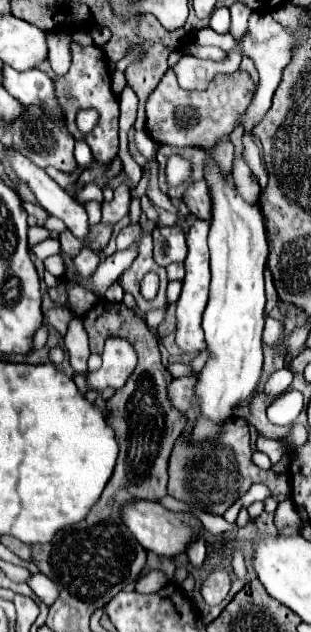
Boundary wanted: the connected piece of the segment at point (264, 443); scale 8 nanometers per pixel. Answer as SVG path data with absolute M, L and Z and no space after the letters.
M263 435L257 437L257 451L263 451L271 463L279 463L281 457L285 455L285 447L279 445L279 441L273 441L273 439L267 439Z

